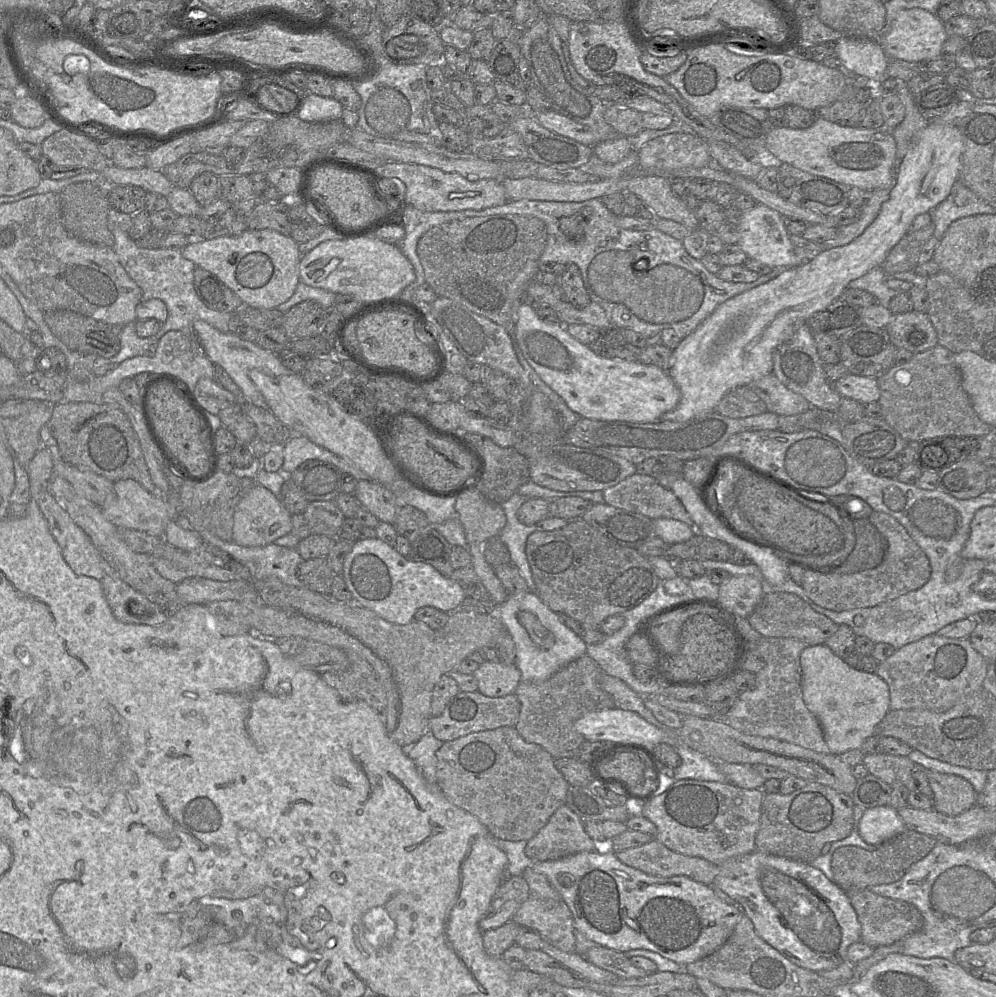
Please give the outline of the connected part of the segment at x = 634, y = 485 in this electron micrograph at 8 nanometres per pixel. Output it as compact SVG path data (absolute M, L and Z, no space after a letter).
M643 472L625 478L606 488L604 502L651 519L671 518L693 525L691 517L676 495L659 480Z

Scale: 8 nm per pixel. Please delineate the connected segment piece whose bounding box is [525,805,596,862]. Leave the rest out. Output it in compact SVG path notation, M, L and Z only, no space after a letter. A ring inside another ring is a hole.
M562 805L546 825L528 840L525 854L532 861L544 862L579 852L594 852L595 847L584 829L583 820L568 806Z

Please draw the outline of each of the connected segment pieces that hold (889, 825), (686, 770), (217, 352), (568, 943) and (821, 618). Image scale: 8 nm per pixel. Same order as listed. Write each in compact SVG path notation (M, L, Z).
M889 805L865 810L859 824L861 838L875 847L901 834L906 829L897 810Z
M682 743L675 745L675 748L682 759L680 766L674 769L673 778L676 781L693 779L727 782L716 761Z
M195 320L192 328L211 362L215 366L224 369L238 385L241 395L248 398L256 406L266 407L266 402L248 375L250 370L258 369L272 375L288 375L292 373L282 364L281 358L276 353L261 348L255 342L243 340L236 333L221 332L203 320Z
M531 867L526 868L521 876L527 882L528 897L516 911L511 921L519 927L536 931L543 942L547 942L563 952L575 952L573 917L559 893L550 885L545 876L536 873Z
M789 592L764 594L758 606L747 619L762 636L795 638L808 646L825 644L838 628L838 625L830 618L815 611L799 596Z

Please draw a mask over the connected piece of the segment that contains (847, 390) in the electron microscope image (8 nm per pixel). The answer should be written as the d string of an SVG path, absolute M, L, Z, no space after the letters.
M848 373L834 385L843 398L851 398L862 404L877 402L880 398L878 380L873 377Z

